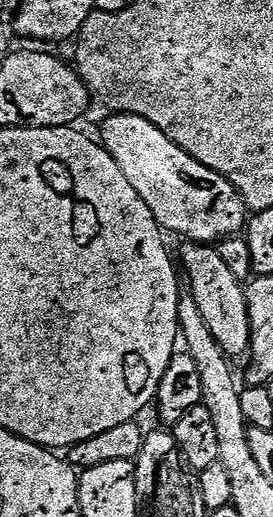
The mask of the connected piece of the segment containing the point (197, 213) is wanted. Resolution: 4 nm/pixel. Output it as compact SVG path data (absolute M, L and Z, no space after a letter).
M128 112L108 117L103 124L102 146L117 162L121 174L129 178L129 186L149 206L164 233L176 232L187 240L196 240L196 245L211 246L244 231L249 209L227 179L181 150L153 122Z

